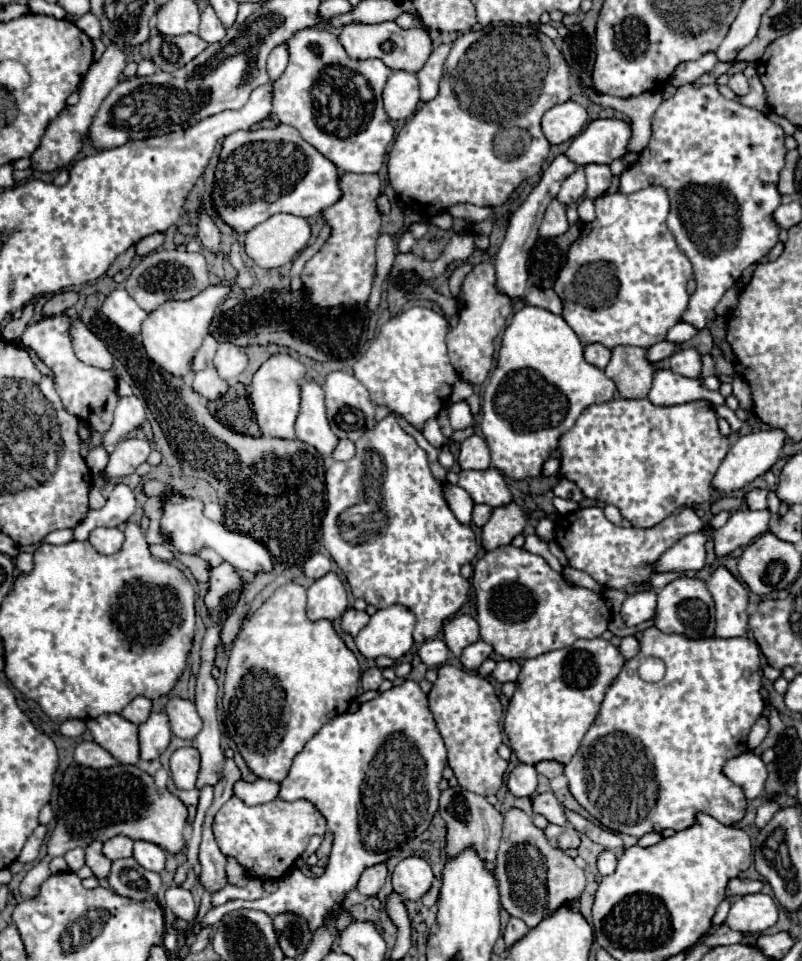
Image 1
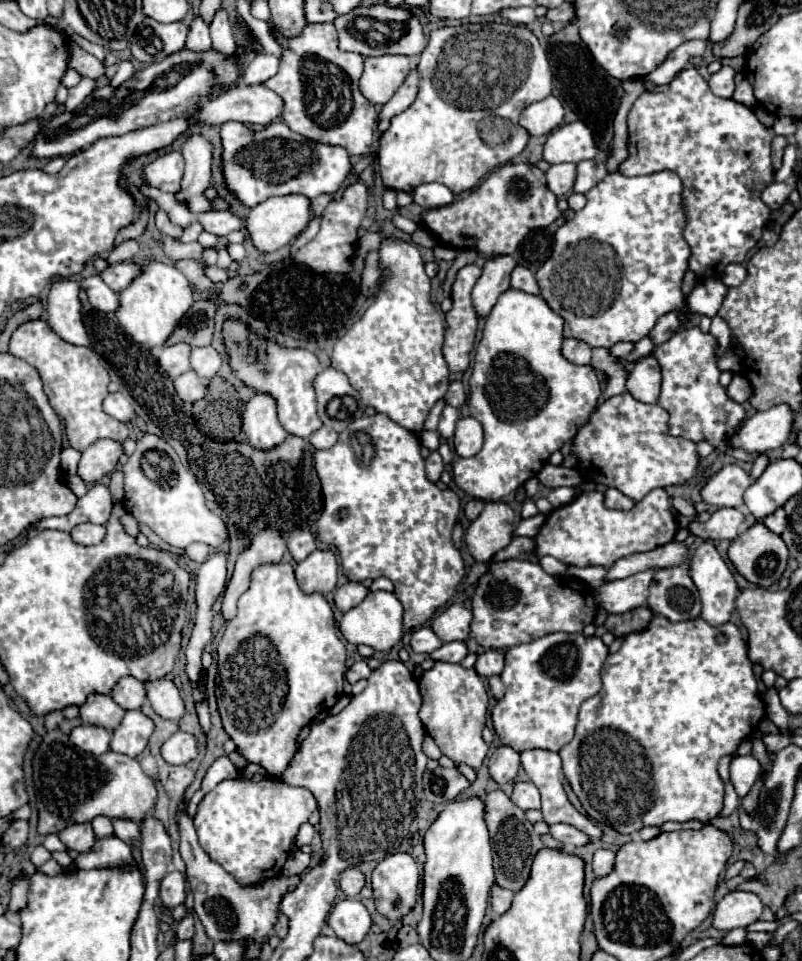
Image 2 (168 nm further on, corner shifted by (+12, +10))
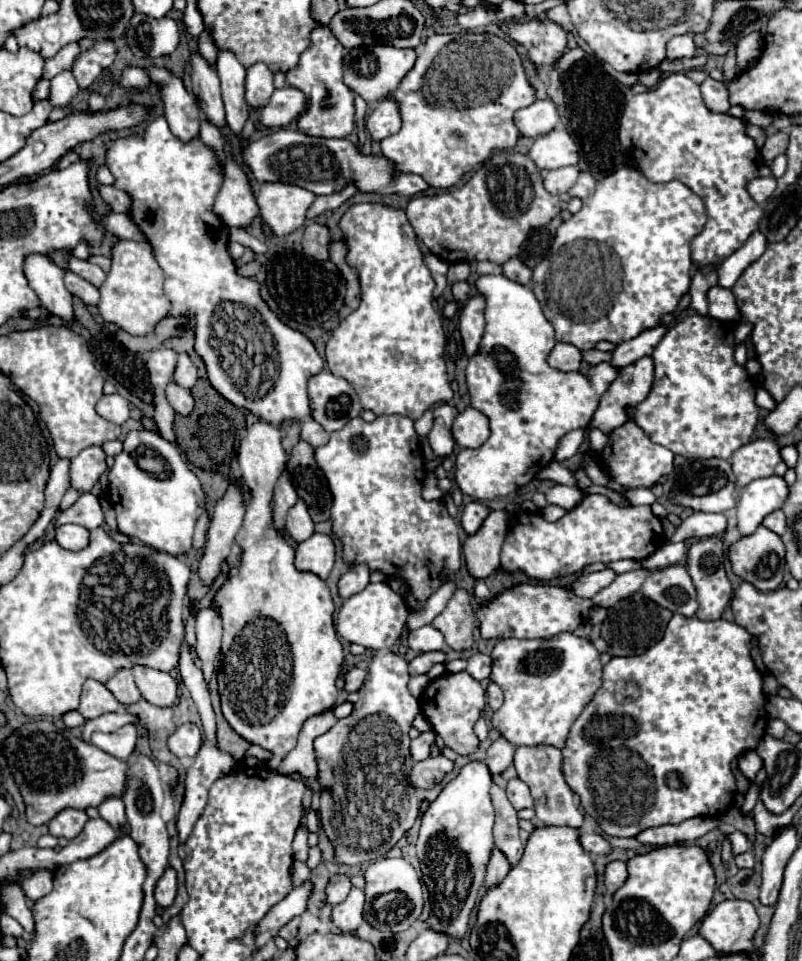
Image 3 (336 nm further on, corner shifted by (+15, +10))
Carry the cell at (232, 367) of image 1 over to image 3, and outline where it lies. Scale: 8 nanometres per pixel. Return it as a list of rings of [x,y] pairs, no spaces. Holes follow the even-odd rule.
[[[179,354],[175,372],[173,372],[173,382],[183,386],[183,388],[191,388],[197,382],[197,368],[193,366],[193,362],[189,360],[187,354]]]

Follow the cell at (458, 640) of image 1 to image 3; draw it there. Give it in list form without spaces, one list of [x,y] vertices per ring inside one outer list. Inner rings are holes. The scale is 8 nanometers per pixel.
[[[457,588],[447,602],[447,608],[435,616],[431,622],[441,634],[451,650],[463,652],[473,646],[473,626],[475,626],[475,610],[471,606],[471,596],[467,590]]]

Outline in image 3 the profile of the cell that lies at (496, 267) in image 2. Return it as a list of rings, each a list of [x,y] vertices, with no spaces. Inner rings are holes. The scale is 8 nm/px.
[[[475,294],[463,308],[461,318],[459,318],[459,332],[461,332],[461,342],[463,342],[463,352],[471,358],[479,350],[479,342],[483,336],[485,328],[485,318],[483,318],[483,308],[485,300],[481,294]]]

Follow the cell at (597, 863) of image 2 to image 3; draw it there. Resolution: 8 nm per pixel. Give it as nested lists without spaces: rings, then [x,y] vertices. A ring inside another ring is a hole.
[[[611,862],[607,864],[605,872],[605,886],[607,886],[607,896],[613,896],[627,880],[627,866],[625,862]]]

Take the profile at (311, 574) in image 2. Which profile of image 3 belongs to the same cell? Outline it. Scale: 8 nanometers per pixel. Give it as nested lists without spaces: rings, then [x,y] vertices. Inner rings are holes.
[[[313,532],[307,540],[297,544],[295,566],[299,570],[315,572],[319,578],[327,580],[335,562],[335,544],[327,534]]]

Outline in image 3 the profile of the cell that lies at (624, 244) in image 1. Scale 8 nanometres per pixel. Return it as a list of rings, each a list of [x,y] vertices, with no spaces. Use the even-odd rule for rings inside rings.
[[[621,168],[621,170],[613,172],[609,178],[603,178],[601,182],[597,182],[595,194],[583,200],[583,208],[577,214],[573,214],[567,222],[563,222],[559,226],[557,236],[555,236],[555,240],[551,244],[551,250],[549,250],[547,258],[535,266],[533,278],[529,282],[529,288],[535,292],[541,308],[543,308],[545,318],[555,328],[557,342],[569,342],[569,344],[577,346],[581,352],[595,348],[595,344],[601,342],[601,340],[621,344],[625,340],[631,340],[631,338],[639,336],[641,332],[645,332],[649,328],[655,328],[659,324],[661,316],[673,314],[679,300],[681,300],[681,296],[689,292],[689,286],[691,286],[691,276],[689,276],[691,248],[689,248],[689,244],[703,230],[705,222],[707,222],[707,214],[705,214],[703,200],[697,194],[693,194],[685,184],[681,184],[677,180],[671,180],[671,182],[665,182],[665,184],[655,184],[655,182],[649,182],[637,168]]]

